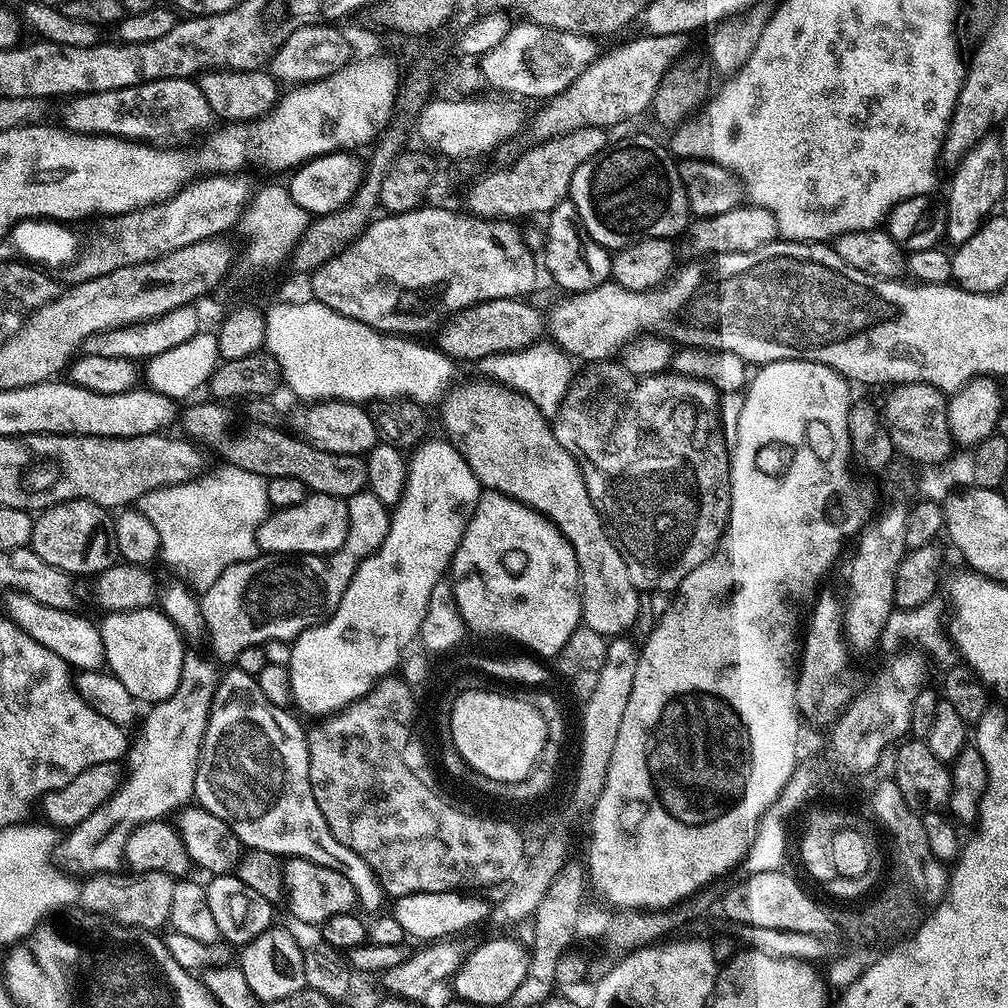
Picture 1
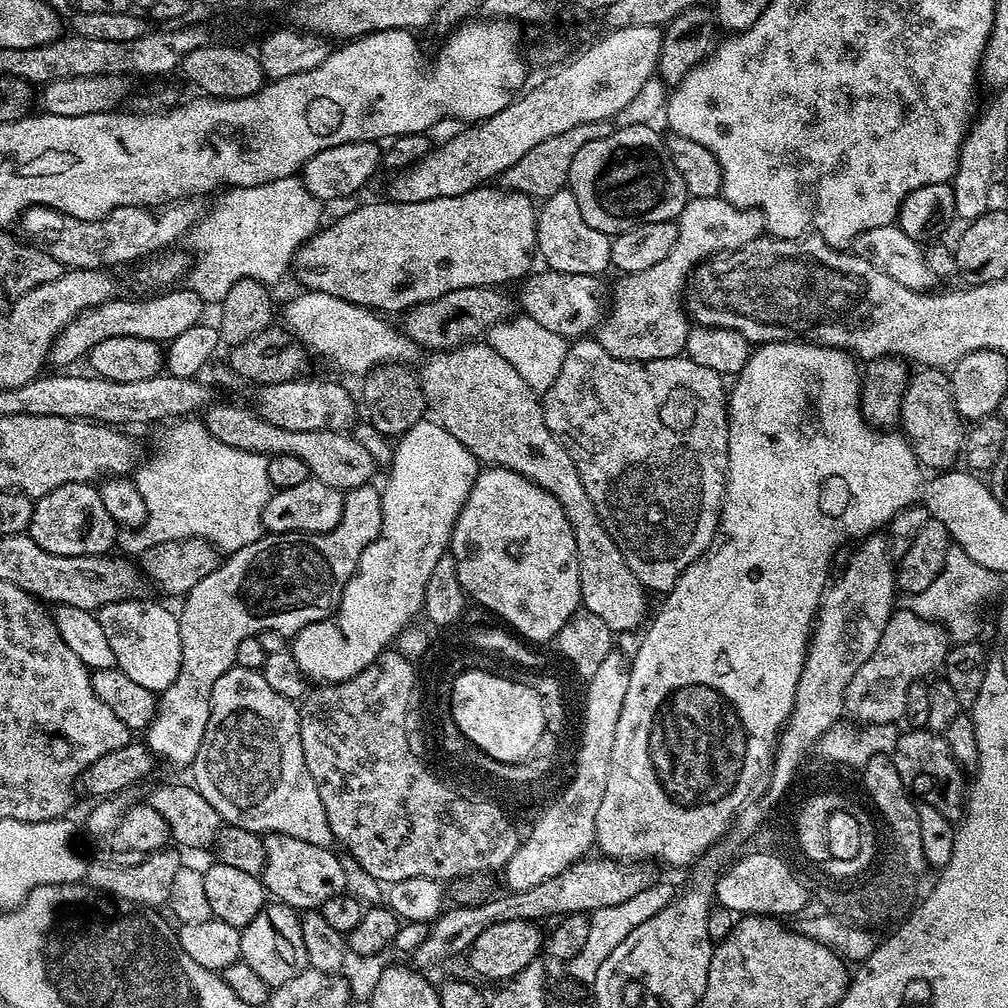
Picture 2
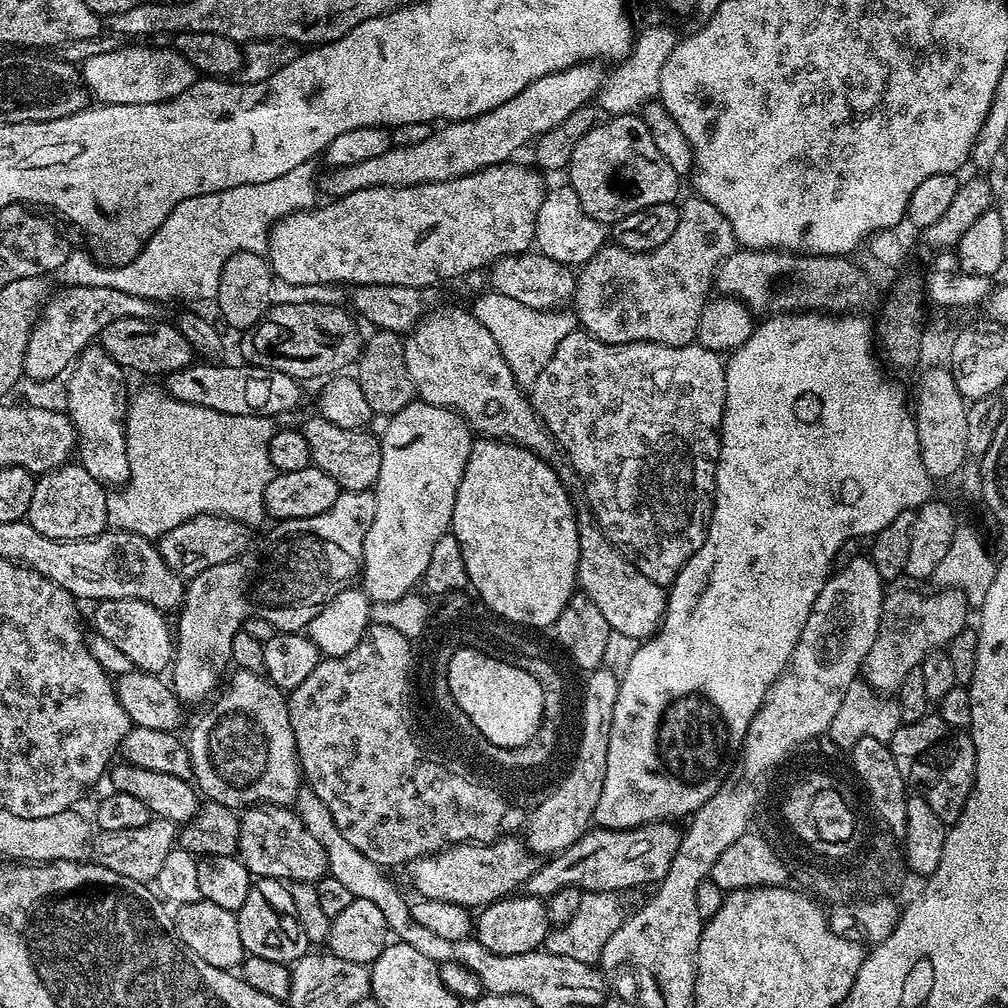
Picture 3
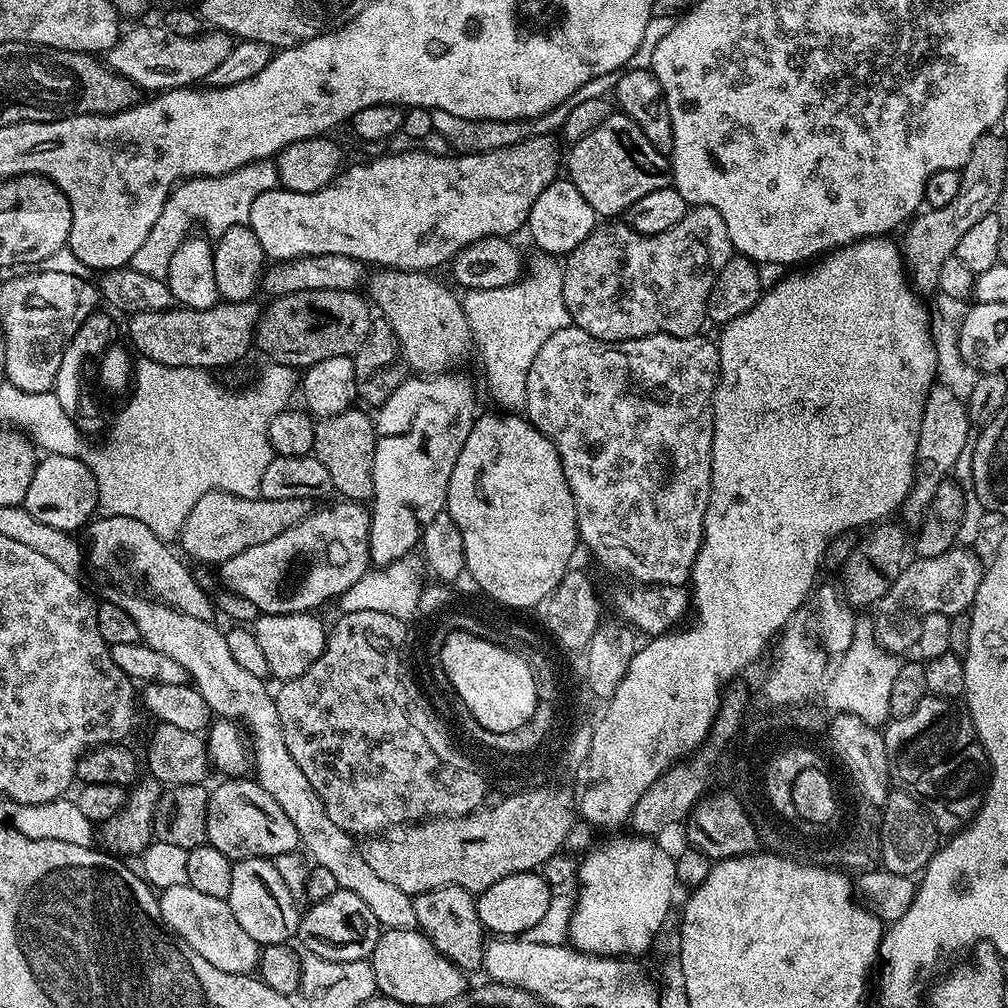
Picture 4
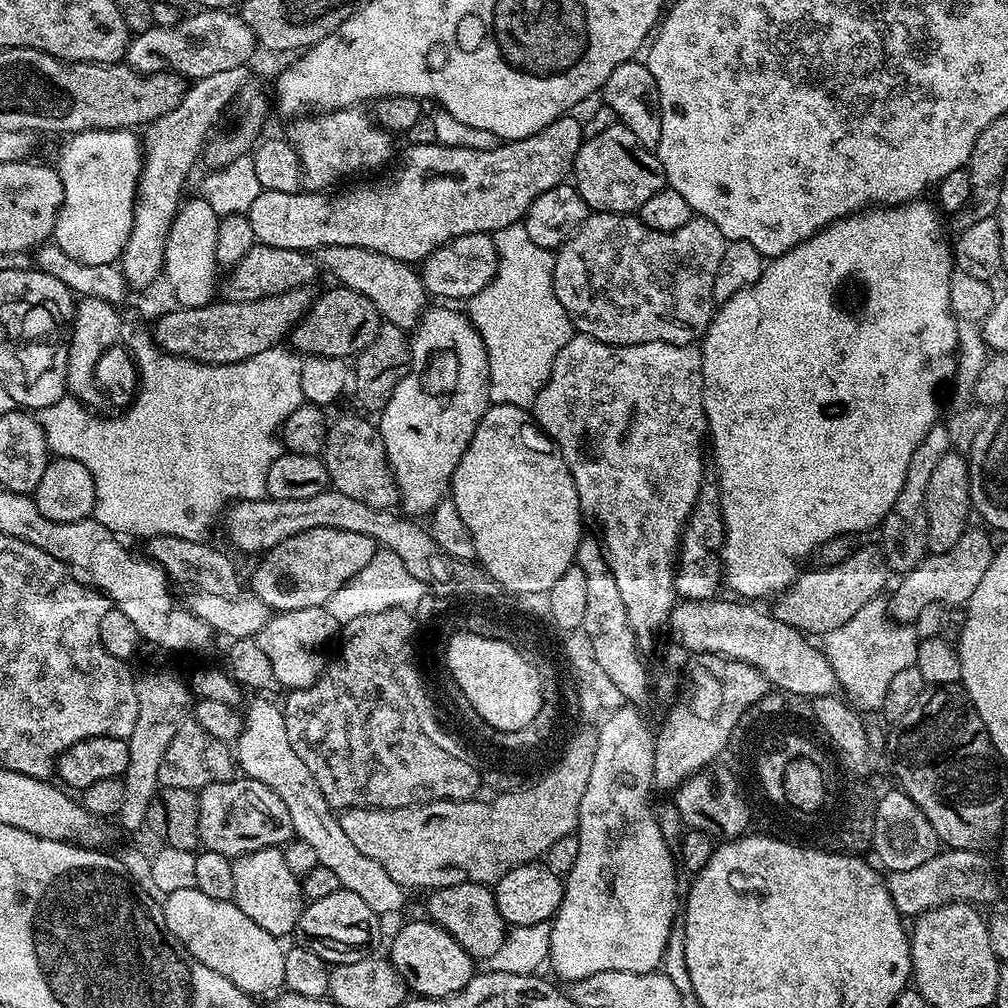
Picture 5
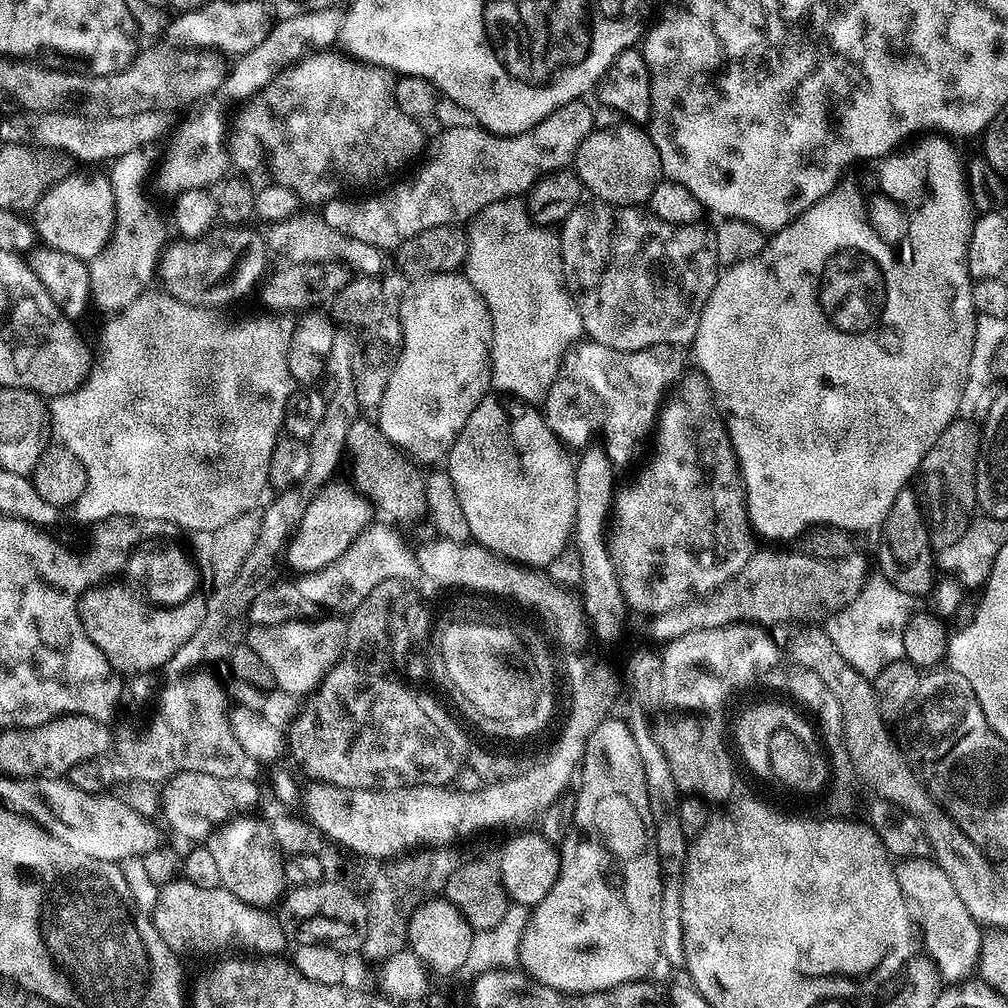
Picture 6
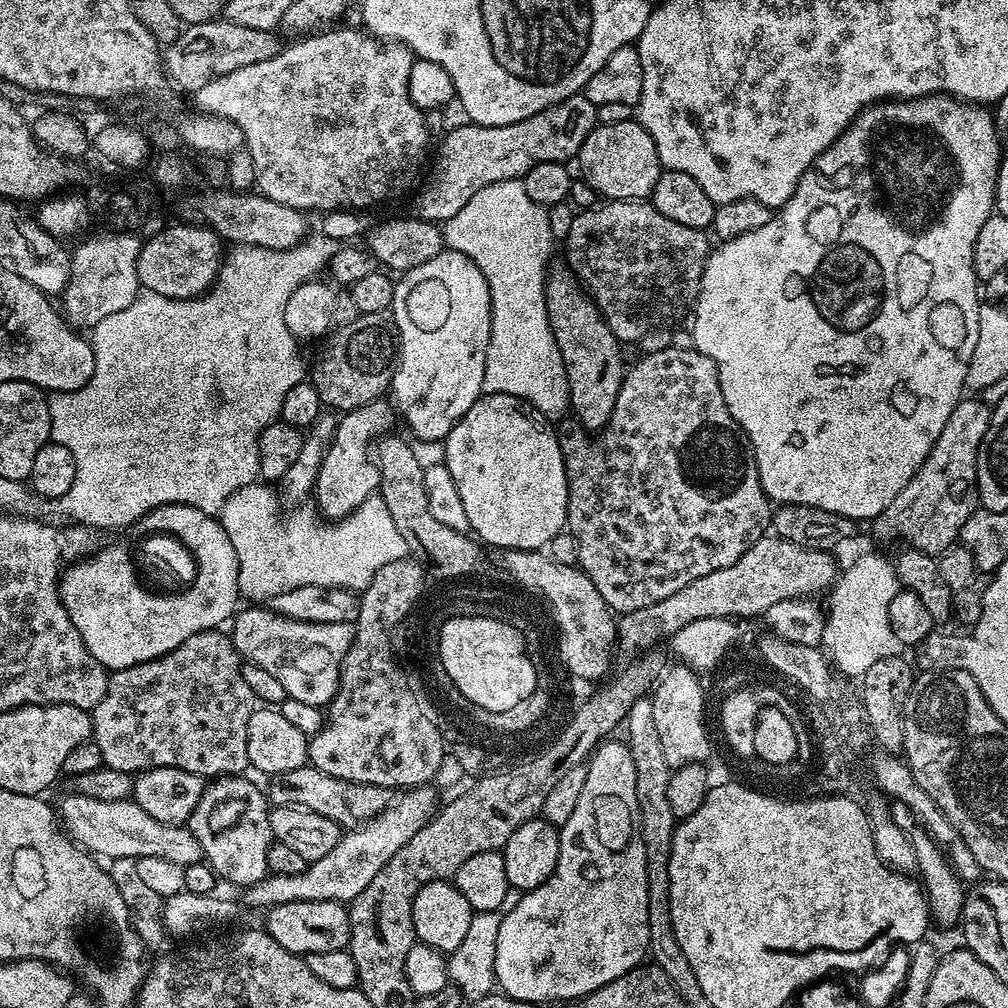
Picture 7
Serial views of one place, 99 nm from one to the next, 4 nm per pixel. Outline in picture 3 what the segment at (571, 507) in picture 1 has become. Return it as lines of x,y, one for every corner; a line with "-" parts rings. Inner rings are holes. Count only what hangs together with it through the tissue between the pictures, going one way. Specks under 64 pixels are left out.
467,307
442,308
429,312
402,340
415,395
458,413
481,437
509,441
551,461
558,445
540,423
531,399
502,358
490,330
-
592,526
582,532
576,583
579,591
598,606
611,631
643,642
659,629
666,607
665,589
639,572
625,553

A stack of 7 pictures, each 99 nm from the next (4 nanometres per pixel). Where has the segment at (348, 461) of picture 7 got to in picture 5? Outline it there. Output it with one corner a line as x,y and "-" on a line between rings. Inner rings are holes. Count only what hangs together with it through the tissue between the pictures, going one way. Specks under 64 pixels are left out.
332,528
307,529
296,536
289,536
263,553
264,561
252,572
251,595
266,602
268,608
276,612
319,608
325,605
351,576
358,574
358,570
362,570
362,566
366,566
366,562
370,562
370,558
375,556
377,551
378,544
365,533
350,533

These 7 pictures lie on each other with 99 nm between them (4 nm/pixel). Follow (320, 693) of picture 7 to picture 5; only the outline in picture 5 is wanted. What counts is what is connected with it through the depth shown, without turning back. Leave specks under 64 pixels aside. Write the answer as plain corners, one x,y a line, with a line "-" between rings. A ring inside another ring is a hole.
327,607
303,608
289,612
276,612
272,619
254,638
258,646
270,658
270,666
274,666
277,685
285,689
309,688
320,679
325,671
323,648
327,646
332,635
338,632
338,625
327,610

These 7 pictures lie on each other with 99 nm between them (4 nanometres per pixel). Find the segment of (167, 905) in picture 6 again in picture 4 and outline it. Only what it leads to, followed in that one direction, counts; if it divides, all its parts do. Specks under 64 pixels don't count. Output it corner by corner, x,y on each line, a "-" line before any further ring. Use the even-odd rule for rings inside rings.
187,883
163,889
160,901
167,927
198,951
208,964
236,975
249,975
255,971
259,965
260,946
238,925
227,899
208,896

